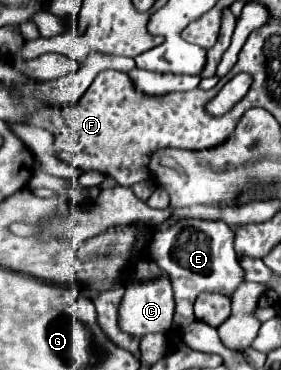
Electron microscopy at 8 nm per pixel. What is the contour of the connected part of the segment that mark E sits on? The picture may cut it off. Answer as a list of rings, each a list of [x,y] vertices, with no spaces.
[[[183,219],[175,223],[169,231],[153,235],[149,245],[151,259],[171,277],[175,291],[175,323],[173,329],[187,327],[195,321],[193,303],[199,293],[221,293],[231,297],[243,283],[243,269],[235,257],[233,249],[233,229],[223,221],[205,219]]]

